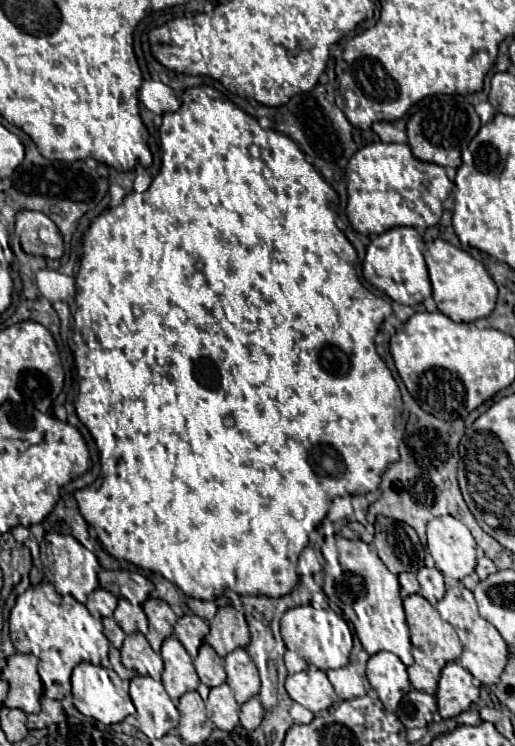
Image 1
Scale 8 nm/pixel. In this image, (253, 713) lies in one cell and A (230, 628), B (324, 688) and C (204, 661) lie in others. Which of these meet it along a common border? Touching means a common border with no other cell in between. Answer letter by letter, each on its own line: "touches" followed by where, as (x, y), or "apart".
A: apart
B: apart
C: apart

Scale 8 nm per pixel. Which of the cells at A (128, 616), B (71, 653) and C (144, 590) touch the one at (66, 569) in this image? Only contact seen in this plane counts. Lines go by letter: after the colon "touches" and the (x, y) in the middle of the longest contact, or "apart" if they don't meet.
A: apart
B: touches (62, 594)
C: touches (97, 576)

